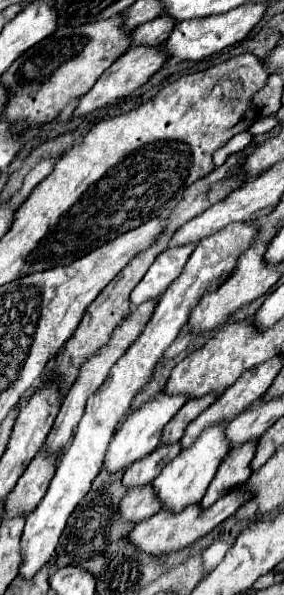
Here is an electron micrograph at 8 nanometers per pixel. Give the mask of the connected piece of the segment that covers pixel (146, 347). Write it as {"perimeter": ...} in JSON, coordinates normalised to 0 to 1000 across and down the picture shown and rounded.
{"perimeter":[[[820,373],[820,376],[792,380],[785,387],[771,387],[764,393],[715,400],[694,410],[687,424],[673,427],[673,434],[658,437],[637,464],[567,497],[567,504],[539,524],[539,534],[525,538],[525,545],[511,548],[511,555],[496,558],[482,575],[412,605],[412,612],[391,618],[363,649],[349,649],[349,655],[335,662],[320,662],[320,669],[306,672],[299,696],[278,706],[264,736],[257,736],[250,750],[229,756],[158,837],[95,867],[88,894],[74,904],[81,948],[74,948],[67,965],[81,971],[123,968],[144,958],[144,951],[187,934],[208,901],[236,881],[236,871],[250,867],[264,850],[285,844],[285,837],[320,824],[327,807],[342,803],[342,797],[363,787],[363,770],[370,770],[370,760],[377,760],[377,750],[405,726],[412,709],[447,696],[468,666],[525,642],[546,612],[560,608],[574,592],[602,582],[602,575],[623,568],[644,545],[658,545],[665,528],[694,514],[701,501],[715,501],[743,487],[764,487],[771,477],[785,477],[799,471],[799,464],[835,447],[835,434],[898,407],[905,397],[912,397],[912,376]]]}

